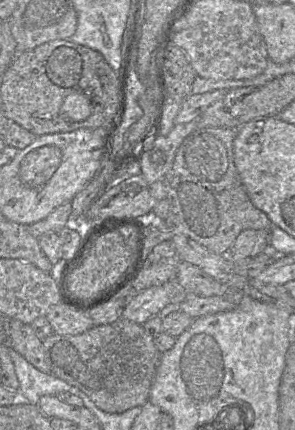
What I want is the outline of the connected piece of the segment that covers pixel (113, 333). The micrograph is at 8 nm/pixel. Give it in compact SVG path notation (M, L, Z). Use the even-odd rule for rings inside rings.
M120 318L78 335L51 334L43 341L51 374L77 387L107 413L123 413L149 401L160 353L143 325Z

